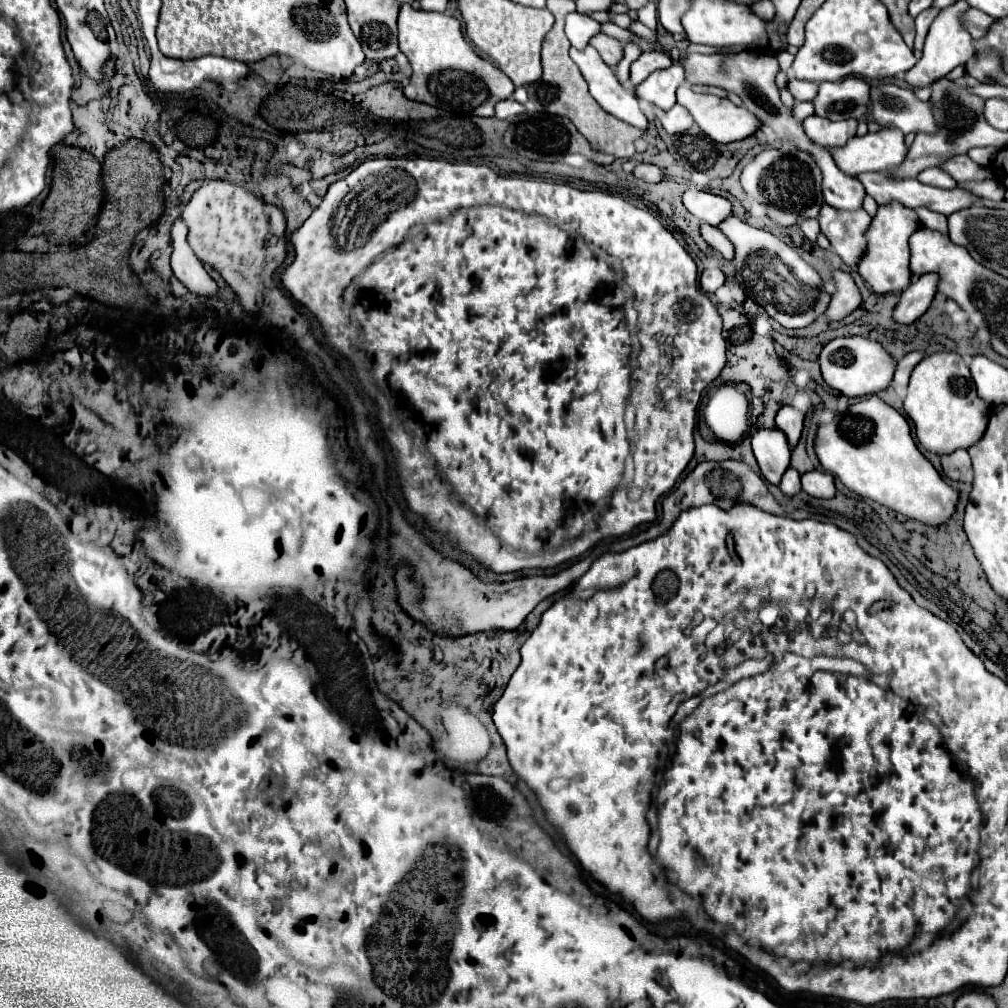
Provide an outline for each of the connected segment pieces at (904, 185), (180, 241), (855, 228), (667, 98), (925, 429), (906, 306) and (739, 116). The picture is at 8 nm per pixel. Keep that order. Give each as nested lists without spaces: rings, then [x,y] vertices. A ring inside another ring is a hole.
[[[863,173],[859,177],[859,181],[863,183],[867,195],[871,195],[877,205],[881,203],[891,203],[891,201],[897,201],[901,203],[903,207],[909,207],[909,209],[915,209],[915,207],[927,207],[931,211],[937,211],[937,213],[943,213],[943,215],[951,215],[953,211],[959,211],[963,207],[971,207],[975,203],[975,195],[955,187],[951,191],[947,189],[939,189],[939,187],[931,187],[931,185],[923,185],[921,181],[917,179],[891,179],[887,177],[885,173]]]
[[[179,219],[173,225],[171,239],[173,239],[173,255],[171,255],[171,267],[177,279],[195,295],[211,299],[217,297],[217,283],[207,275],[201,261],[195,257],[191,247],[187,245],[187,231],[185,223]]]
[[[829,205],[821,207],[819,223],[821,233],[831,241],[833,251],[849,269],[857,269],[857,259],[865,251],[865,231],[869,229],[869,215],[865,209],[859,211],[837,211]]]
[[[671,65],[669,69],[651,73],[641,85],[635,87],[637,99],[643,99],[647,103],[657,105],[659,109],[667,111],[675,105],[675,89],[685,83],[683,67]]]
[[[951,351],[933,353],[921,359],[913,369],[905,397],[905,413],[915,425],[919,443],[937,455],[969,449],[981,439],[989,421],[989,407],[977,397],[969,369],[963,365],[961,357]]]
[[[927,273],[917,281],[909,283],[909,287],[899,295],[899,303],[893,309],[893,319],[899,325],[915,323],[929,307],[937,291],[937,275]]]
[[[681,85],[677,89],[677,103],[687,107],[689,113],[693,115],[693,119],[697,121],[697,125],[701,127],[701,131],[705,135],[709,135],[713,141],[717,143],[733,143],[733,141],[741,141],[745,137],[751,137],[753,133],[757,133],[761,129],[761,121],[757,119],[757,115],[753,115],[751,111],[747,111],[745,107],[737,107],[727,99],[721,97],[713,97],[713,95],[697,95],[689,89],[689,85]]]

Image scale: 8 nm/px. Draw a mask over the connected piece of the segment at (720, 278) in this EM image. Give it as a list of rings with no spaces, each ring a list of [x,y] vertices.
[[[705,269],[701,273],[701,289],[705,293],[715,293],[725,283],[725,275],[721,269]]]

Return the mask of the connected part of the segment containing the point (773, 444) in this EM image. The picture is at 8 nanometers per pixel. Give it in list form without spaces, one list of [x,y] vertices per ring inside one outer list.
[[[765,429],[753,435],[753,453],[759,463],[761,475],[771,485],[779,485],[785,469],[789,467],[791,449],[779,429]]]

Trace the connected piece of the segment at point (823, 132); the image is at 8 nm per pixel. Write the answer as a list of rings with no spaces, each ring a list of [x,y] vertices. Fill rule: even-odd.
[[[811,115],[803,121],[805,135],[821,145],[821,147],[841,147],[847,139],[851,139],[857,131],[857,119],[845,119],[845,121],[829,121],[821,119],[817,115]]]

